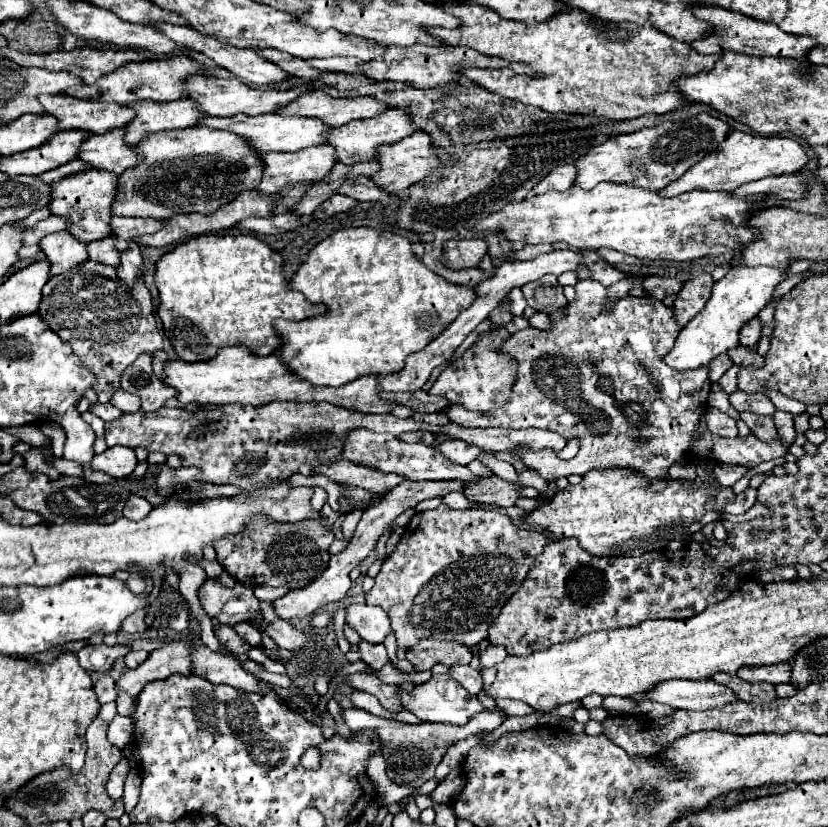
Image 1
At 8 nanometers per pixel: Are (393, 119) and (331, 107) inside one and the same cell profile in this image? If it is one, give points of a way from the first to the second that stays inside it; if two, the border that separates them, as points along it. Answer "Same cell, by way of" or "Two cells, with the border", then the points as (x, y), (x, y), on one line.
Two cells, with the border (333, 127), (343, 126), (348, 122), (364, 118), (376, 117), (378, 114), (383, 114), (393, 107)

